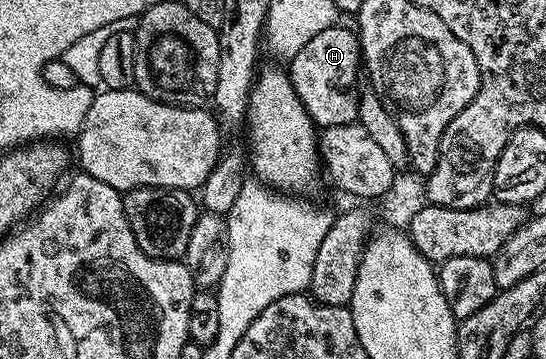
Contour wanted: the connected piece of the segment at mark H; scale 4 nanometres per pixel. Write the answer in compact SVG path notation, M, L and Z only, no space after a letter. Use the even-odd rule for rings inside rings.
M342 26L325 29L315 38L309 39L289 60L289 75L295 93L301 98L311 120L320 129L356 123L359 115L359 93L355 88L359 76L361 80L361 53L359 37Z

